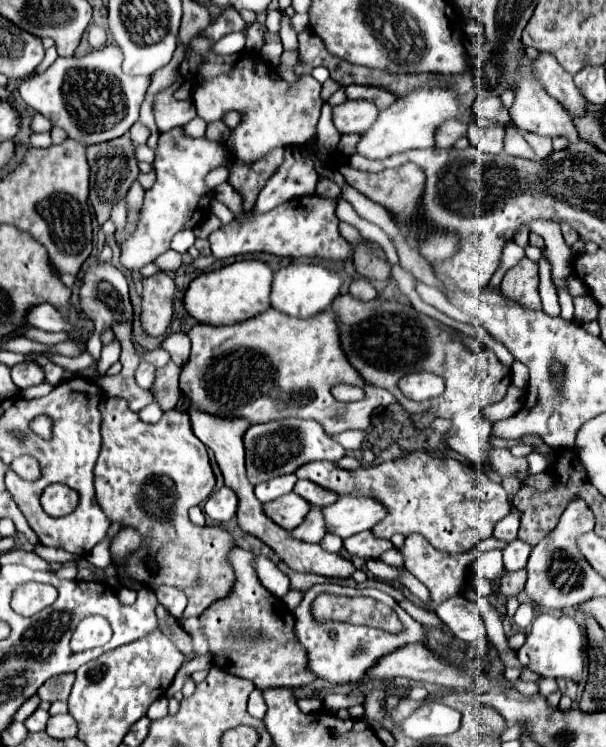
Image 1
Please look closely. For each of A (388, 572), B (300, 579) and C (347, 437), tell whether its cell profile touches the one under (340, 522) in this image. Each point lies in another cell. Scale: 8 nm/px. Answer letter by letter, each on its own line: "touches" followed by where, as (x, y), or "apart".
A: apart
B: apart
C: apart

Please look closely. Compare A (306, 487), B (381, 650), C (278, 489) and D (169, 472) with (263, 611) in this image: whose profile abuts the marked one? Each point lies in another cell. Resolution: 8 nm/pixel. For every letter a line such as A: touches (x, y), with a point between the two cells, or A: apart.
A: apart
B: touches (300, 645)
C: apart
D: touches (232, 575)

